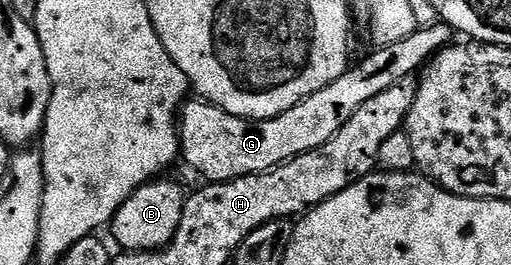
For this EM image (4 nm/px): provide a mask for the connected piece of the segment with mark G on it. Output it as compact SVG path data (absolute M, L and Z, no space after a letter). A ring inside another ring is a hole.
M442 22L434 23L428 28L416 28L409 38L401 38L401 42L371 50L375 52L369 53L360 64L352 63L341 78L317 90L317 94L299 100L293 110L285 110L285 114L277 114L277 118L246 120L202 99L188 99L177 121L182 163L187 163L197 175L204 176L204 181L223 184L226 180L271 172L301 154L317 150L317 146L325 146L325 142L329 142L329 138L333 138L333 134L337 134L369 98L377 98L381 90L389 90L389 86L412 79L456 39L455 29Z

